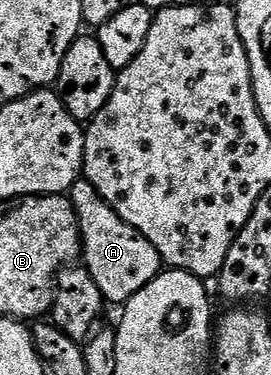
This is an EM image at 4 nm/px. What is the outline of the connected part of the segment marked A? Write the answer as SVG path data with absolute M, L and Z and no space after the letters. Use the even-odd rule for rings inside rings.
M79 178L70 188L68 199L74 208L82 235L81 259L84 267L92 274L96 286L100 286L103 301L110 303L111 300L117 306L125 305L163 271L164 265L156 246L152 246L144 234L128 226L128 222L124 222L124 218L120 218L120 214L116 214L116 210L112 210L104 198L100 198L96 186L92 186L92 182L85 178Z

